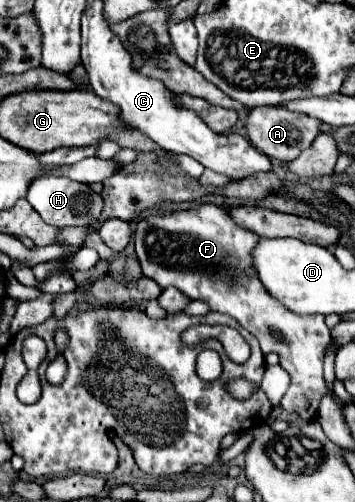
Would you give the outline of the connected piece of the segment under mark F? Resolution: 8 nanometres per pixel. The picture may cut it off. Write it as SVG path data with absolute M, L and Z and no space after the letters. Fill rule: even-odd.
M200 203L184 211L146 215L134 223L134 245L144 275L164 289L176 287L188 299L204 301L210 311L234 317L260 341L262 353L276 351L282 369L290 375L290 387L280 407L310 421L316 417L322 395L326 395L322 357L326 345L332 341L330 329L324 323L324 315L300 317L288 313L284 305L268 297L250 261L256 239L258 235L238 227L226 209L212 203Z

